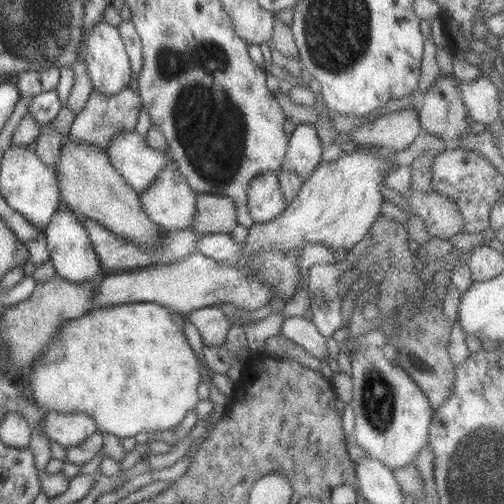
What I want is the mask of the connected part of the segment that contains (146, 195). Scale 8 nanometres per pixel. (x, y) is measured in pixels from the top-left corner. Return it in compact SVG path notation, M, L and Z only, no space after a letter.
M167 160L167 164L161 168L161 172L155 176L155 180L143 192L139 192L138 194L139 205L147 213L147 217L151 219L153 224L164 230L191 229L193 214L195 214L195 196L197 193L187 185L185 177L179 173L171 160Z

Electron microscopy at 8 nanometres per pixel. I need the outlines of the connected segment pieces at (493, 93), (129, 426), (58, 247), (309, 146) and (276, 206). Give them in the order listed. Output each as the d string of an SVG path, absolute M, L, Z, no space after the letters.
M479 76L472 81L457 81L467 117L482 125L499 120L499 97L497 87L488 78Z
M129 303L129 304L115 304L107 308L99 308L97 310L89 310L83 316L71 320L65 320L61 324L61 328L57 330L57 334L51 338L51 342L47 344L47 348L41 352L41 356L31 364L33 370L29 372L29 378L22 380L29 384L31 388L31 400L39 408L44 410L51 410L57 413L85 413L91 417L97 432L108 432L113 436L119 438L131 438L139 432L155 433L157 430L173 430L176 424L181 422L181 419L193 410L194 406L200 401L197 399L197 386L201 382L199 375L199 365L197 359L193 355L193 351L185 339L183 331L179 330L174 320L171 319L169 310L165 307L153 303Z
M59 207L42 232L49 251L48 260L55 270L55 276L63 278L65 282L71 282L71 284L83 284L83 282L96 280L102 273L97 256L91 249L87 232L71 210Z
M297 124L295 130L291 132L291 136L287 138L286 149L284 152L283 160L279 166L281 171L293 172L297 176L306 179L315 167L323 162L321 157L321 142L317 137L314 127L309 124Z
M266 172L249 181L247 212L254 223L264 223L279 215L286 207L276 173Z

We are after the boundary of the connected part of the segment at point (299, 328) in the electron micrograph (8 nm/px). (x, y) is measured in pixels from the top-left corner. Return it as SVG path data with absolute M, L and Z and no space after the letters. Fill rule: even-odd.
M305 316L284 319L279 334L283 334L288 342L301 346L305 352L318 360L324 360L328 356L325 338L311 321L305 319Z

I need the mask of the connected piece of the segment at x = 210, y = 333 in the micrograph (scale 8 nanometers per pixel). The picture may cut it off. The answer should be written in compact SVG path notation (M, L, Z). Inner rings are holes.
M219 306L197 308L185 317L196 328L205 347L219 347L224 344L230 324Z

